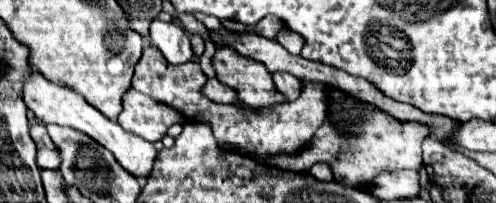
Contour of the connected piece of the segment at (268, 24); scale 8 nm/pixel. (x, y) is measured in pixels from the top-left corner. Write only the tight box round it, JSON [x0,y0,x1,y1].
[255,16,283,38]

